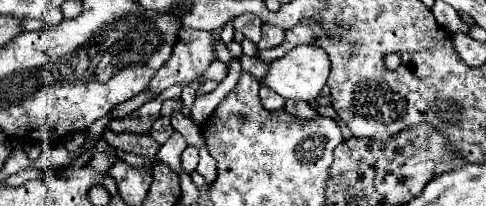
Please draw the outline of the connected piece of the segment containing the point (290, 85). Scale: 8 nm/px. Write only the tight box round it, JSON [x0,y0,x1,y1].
[263,46,331,102]

